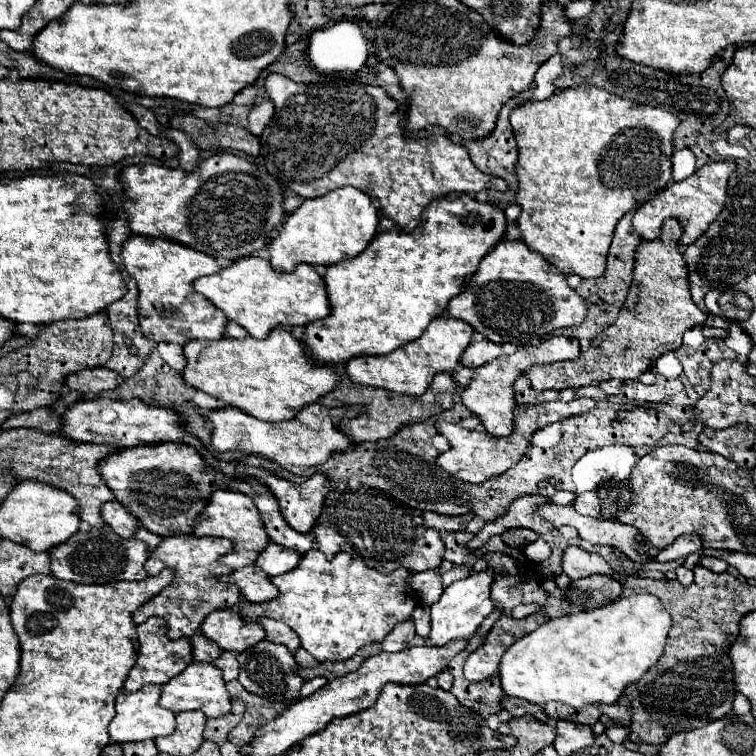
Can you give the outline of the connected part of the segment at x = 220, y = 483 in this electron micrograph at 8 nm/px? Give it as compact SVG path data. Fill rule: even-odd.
M165 442L157 446L135 446L133 450L125 448L97 462L97 470L105 480L105 484L109 484L109 490L115 494L115 500L123 504L139 520L139 524L153 534L159 536L189 534L195 524L195 518L203 512L211 492L221 488L221 490L247 494L255 502L255 506L261 512L267 536L273 544L285 546L289 550L299 550L301 554L313 548L311 534L301 534L287 526L287 522L279 512L279 504L275 496L269 492L269 488L265 488L265 484L255 482L251 478L239 480L239 478L223 476L221 472L209 468L201 460L201 456L187 444Z

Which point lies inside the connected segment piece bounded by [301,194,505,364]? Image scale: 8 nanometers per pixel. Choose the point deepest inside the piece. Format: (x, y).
(385, 297)

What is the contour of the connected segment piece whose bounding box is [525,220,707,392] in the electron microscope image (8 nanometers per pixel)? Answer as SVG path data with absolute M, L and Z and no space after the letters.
M667 220L657 240L643 240L639 244L633 266L633 282L615 324L597 334L597 338L591 340L589 350L581 352L579 358L571 362L533 366L527 370L525 376L529 378L535 392L579 388L601 384L613 378L637 380L645 370L649 370L649 366L653 366L661 354L677 350L681 346L681 336L685 330L707 320L707 316L695 306L689 294L687 268L677 244L681 234L683 232L677 220Z

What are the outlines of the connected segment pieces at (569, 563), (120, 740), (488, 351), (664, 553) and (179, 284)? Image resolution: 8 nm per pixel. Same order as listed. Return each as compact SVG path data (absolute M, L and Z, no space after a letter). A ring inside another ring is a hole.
M567 546L563 550L563 572L571 578L571 580L579 580L591 574L605 574L605 576L615 576L613 568L609 566L609 562L601 556L601 554L593 554L587 552L579 546Z
M149 684L143 686L137 692L131 694L117 694L115 700L115 718L109 724L109 736L111 742L117 744L125 744L125 742L141 742L145 738L159 738L159 736L169 736L175 730L175 714L167 708L159 706L159 694L161 694L161 686L157 684Z
M479 340L479 342L471 342L467 346L467 350L461 356L461 364L467 368L477 368L481 364L487 364L495 358L499 358L503 354L499 344L493 344L489 340Z
M681 536L677 538L671 546L667 546L665 550L661 550L661 554L657 554L655 562L671 562L671 560L681 560L681 558L687 558L691 552L697 552L701 550L701 538L697 536Z
M131 236L123 242L121 258L129 276L135 278L139 288L139 326L145 338L153 342L173 342L181 346L195 338L223 338L227 322L225 314L209 304L205 296L197 296L193 290L195 278L219 270L217 262L211 256L191 250L173 240Z

